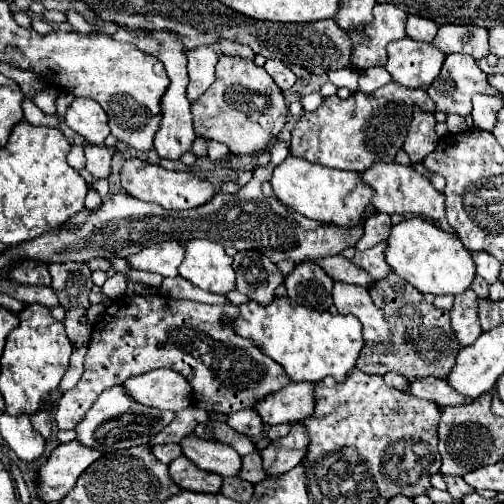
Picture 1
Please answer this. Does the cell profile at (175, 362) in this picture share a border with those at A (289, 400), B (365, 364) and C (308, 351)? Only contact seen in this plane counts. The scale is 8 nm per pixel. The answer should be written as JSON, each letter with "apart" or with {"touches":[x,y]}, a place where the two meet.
{"A":{"touches":[272,393]},"B":"apart","C":{"touches":[258,348]}}

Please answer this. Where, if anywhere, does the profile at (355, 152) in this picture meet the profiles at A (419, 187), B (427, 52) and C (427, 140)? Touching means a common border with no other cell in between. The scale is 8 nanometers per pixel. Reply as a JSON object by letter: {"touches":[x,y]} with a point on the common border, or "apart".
{"A":{"touches":[375,162]},"B":{"touches":[408,87]},"C":{"touches":[411,120]}}

